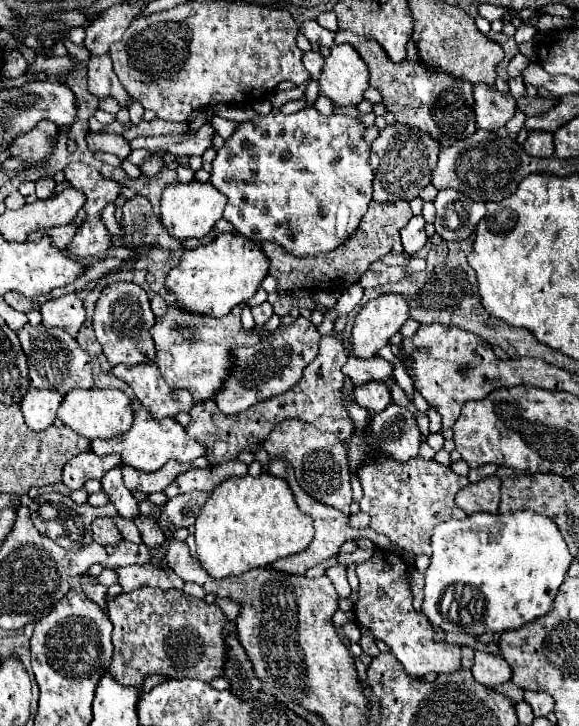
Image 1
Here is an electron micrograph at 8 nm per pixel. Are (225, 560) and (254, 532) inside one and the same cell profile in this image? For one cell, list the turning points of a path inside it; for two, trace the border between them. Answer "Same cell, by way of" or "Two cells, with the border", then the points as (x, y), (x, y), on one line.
Same cell, by way of (231, 548)

